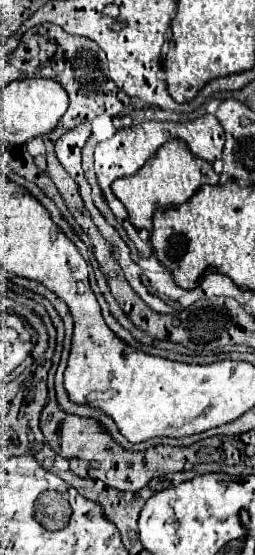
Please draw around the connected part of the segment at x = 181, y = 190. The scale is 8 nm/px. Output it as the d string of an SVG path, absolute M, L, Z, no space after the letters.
M169 140L145 162L145 166L141 170L137 170L131 176L115 180L111 184L111 188L113 188L113 194L127 208L131 224L137 230L141 230L141 228L151 230L151 216L157 208L185 202L205 184L219 184L219 176L213 172L211 164L193 156L183 142Z

